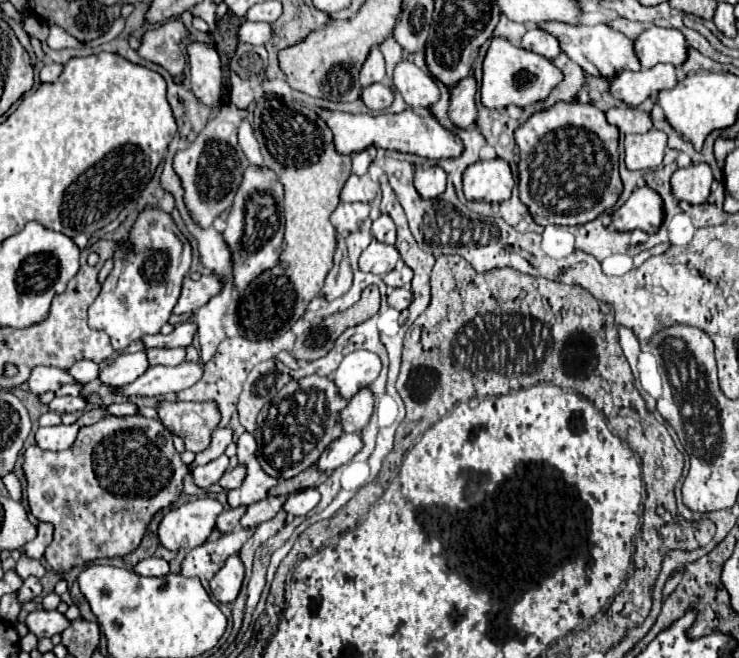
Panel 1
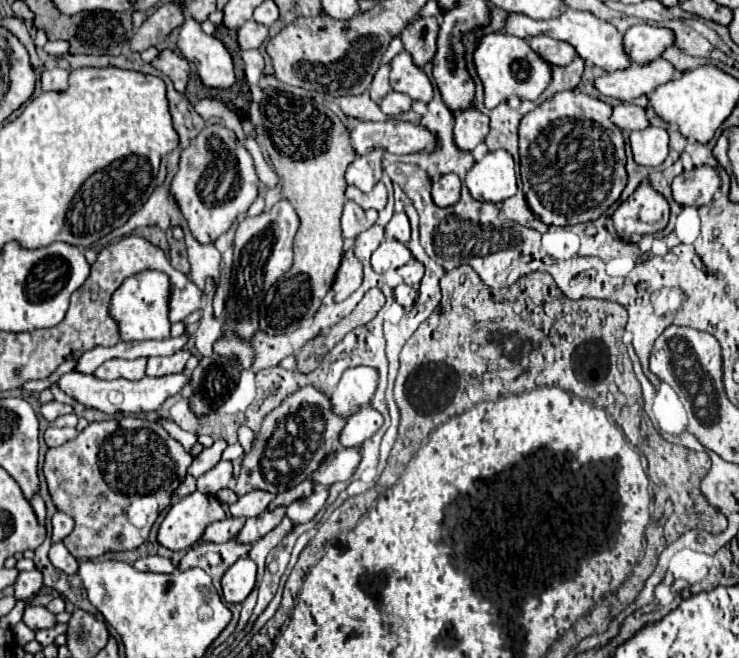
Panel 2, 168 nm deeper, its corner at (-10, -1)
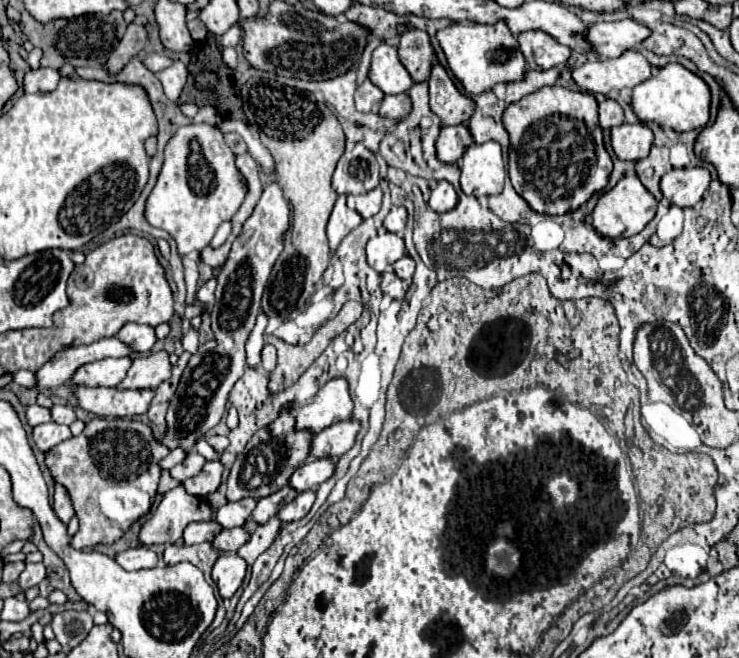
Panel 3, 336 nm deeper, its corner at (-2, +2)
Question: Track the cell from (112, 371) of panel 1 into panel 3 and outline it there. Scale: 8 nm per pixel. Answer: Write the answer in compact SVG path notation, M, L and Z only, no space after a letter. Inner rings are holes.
M119 357L119 359L99 359L93 363L87 363L77 369L73 375L71 383L75 385L105 385L105 387L115 387L123 381L123 375L127 375L131 367L129 357Z

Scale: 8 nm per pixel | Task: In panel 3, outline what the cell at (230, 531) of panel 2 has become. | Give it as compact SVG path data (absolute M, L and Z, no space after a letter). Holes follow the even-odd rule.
M207 521L207 523L189 523L185 533L183 533L183 539L185 539L185 545L195 545L195 543L205 543L205 541L213 541L213 537L221 531L223 527L219 527L219 523L213 521Z

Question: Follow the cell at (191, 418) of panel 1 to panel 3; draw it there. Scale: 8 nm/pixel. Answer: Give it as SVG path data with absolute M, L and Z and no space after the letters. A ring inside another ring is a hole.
M175 447L175 451L171 451L159 465L163 467L163 469L173 469L177 463L181 463L183 459L187 457L187 453L183 451L183 447Z

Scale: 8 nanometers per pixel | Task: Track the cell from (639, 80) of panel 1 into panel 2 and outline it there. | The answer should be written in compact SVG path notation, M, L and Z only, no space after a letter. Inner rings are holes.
M657 58L649 64L631 64L625 70L603 72L599 78L595 78L595 88L603 96L629 102L633 98L639 98L641 94L651 94L651 90L669 82L673 74L675 68L667 60Z

